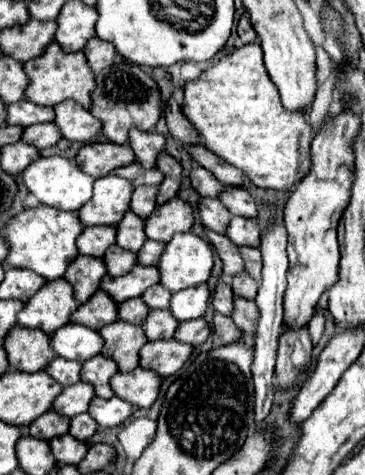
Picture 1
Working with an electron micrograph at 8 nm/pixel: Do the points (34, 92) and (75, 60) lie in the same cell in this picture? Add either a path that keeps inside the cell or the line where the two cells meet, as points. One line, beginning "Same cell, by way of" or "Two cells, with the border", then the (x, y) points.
Same cell, by way of (36, 88), (55, 75)

